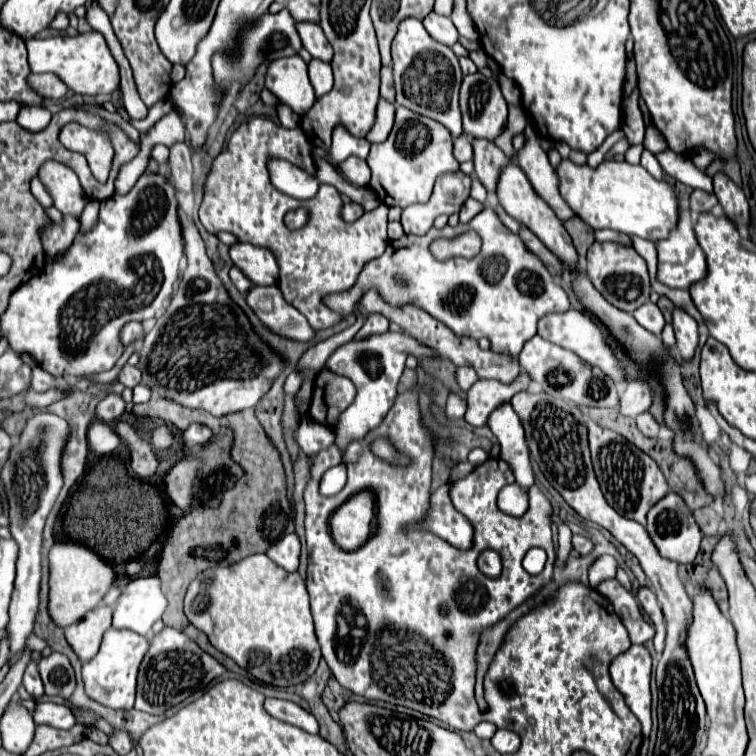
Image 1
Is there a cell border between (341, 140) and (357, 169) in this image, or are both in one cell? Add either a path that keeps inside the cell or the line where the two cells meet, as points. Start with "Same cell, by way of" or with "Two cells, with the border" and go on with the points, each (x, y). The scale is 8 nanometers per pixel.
Two cells, with the border (337, 167), (337, 165), (340, 162), (343, 162), (344, 160), (346, 160), (346, 158), (349, 158), (350, 156), (356, 156), (363, 160), (367, 160)

